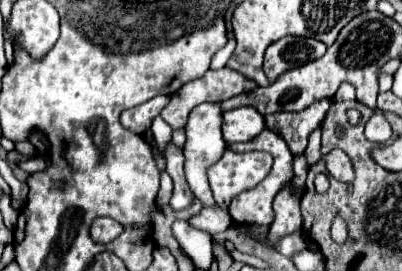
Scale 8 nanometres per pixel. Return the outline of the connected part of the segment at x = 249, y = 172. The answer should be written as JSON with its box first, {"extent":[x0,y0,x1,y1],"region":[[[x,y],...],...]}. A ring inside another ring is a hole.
{"extent":[207,148,273,210],"region":[[[225,148],[221,160],[215,162],[211,170],[207,170],[209,186],[217,206],[229,210],[231,200],[237,194],[255,188],[269,174],[271,166],[273,156],[267,152],[237,154]]]}

